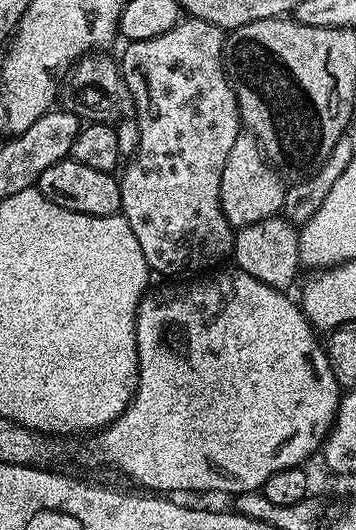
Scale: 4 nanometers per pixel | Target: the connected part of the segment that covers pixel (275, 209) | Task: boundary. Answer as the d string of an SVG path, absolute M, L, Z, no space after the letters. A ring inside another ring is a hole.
M242 133L236 138L230 154L226 156L226 165L222 165L220 190L222 213L232 228L254 225L254 221L262 221L283 212L286 183L280 180L280 175L281 172L264 158L253 135Z

